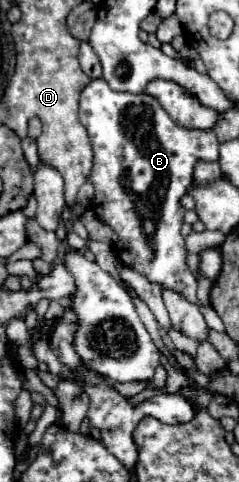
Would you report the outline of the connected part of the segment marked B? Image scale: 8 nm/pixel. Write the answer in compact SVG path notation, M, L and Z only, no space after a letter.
M92 79L88 87L84 87L80 95L80 123L86 127L92 151L94 151L94 165L90 173L90 183L96 189L92 199L92 209L100 221L110 225L118 235L118 245L114 245L116 257L140 271L152 283L162 287L174 289L182 293L188 301L196 303L196 277L186 269L186 249L184 237L180 235L182 215L184 209L180 207L180 197L186 193L192 181L192 169L198 159L216 161L220 141L212 129L198 131L198 129L184 129L180 127L162 107L160 103L146 95L132 95L126 91L114 91L108 87L104 79Z

